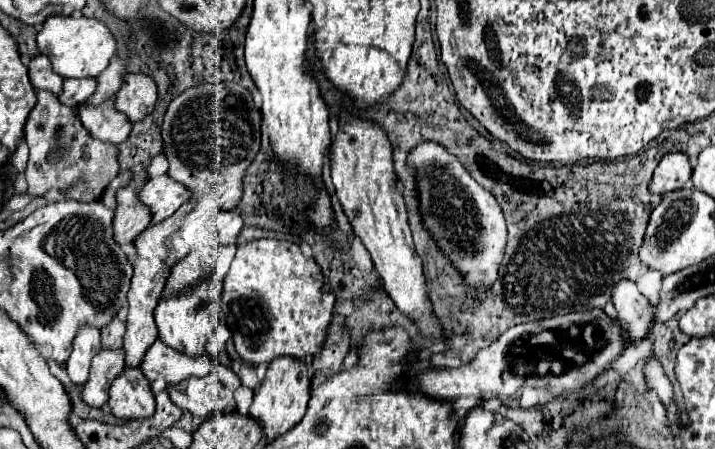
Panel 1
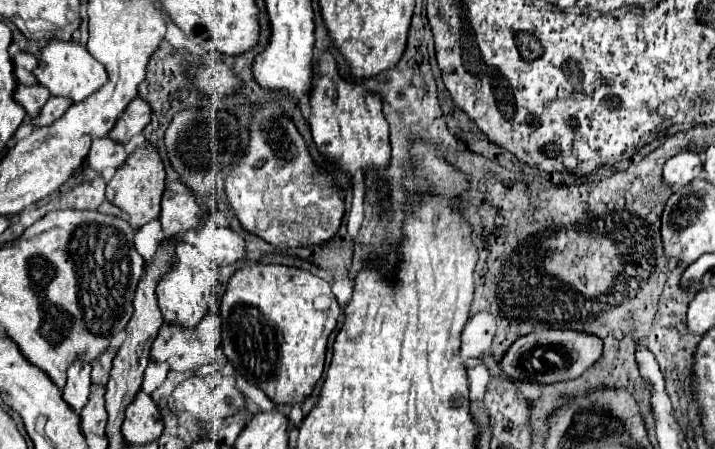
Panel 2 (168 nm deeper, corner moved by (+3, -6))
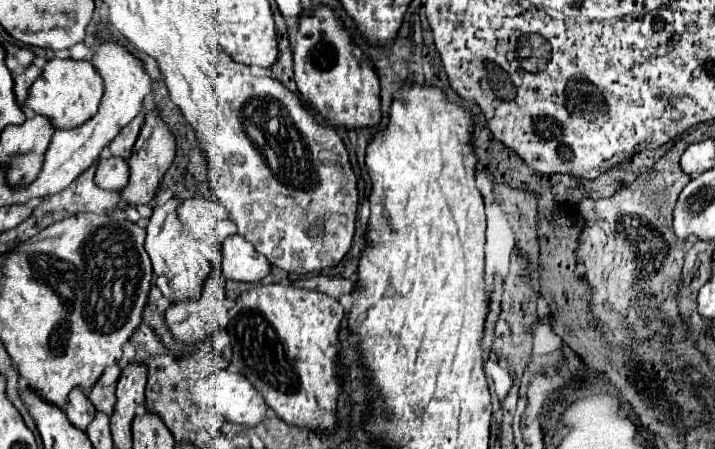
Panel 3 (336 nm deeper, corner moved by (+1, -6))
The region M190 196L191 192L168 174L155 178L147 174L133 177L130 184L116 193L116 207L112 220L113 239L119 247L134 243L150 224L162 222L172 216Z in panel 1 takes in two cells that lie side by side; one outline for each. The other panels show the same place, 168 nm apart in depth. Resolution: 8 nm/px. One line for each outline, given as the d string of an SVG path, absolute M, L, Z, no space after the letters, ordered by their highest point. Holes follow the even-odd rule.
M147 174L133 177L131 183L116 193L116 207L112 220L113 239L119 247L134 241L152 224L151 212L146 205L136 199L140 185L146 181Z
M168 174L155 178L148 176L136 193L136 199L151 212L152 223L162 222L172 216L190 196L191 192Z

